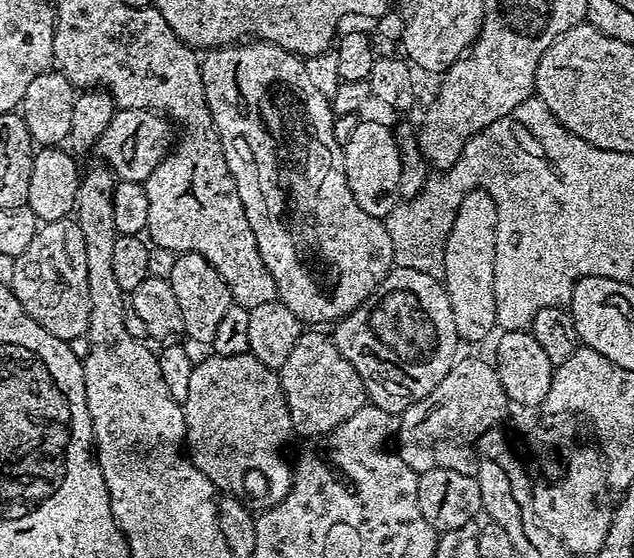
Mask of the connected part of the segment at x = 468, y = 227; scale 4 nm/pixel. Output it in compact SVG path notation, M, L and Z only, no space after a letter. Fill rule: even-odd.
M484 188L471 189L464 199L461 201L456 209L453 223L446 229L448 238L444 241L444 273L442 272L442 280L444 283L444 290L448 292L450 299L450 307L454 311L454 327L456 328L457 338L461 342L464 341L484 341L488 336L493 336L492 329L497 328L496 313L495 313L495 293L494 293L494 267L495 267L495 233L498 227L498 211L495 210L494 199Z

